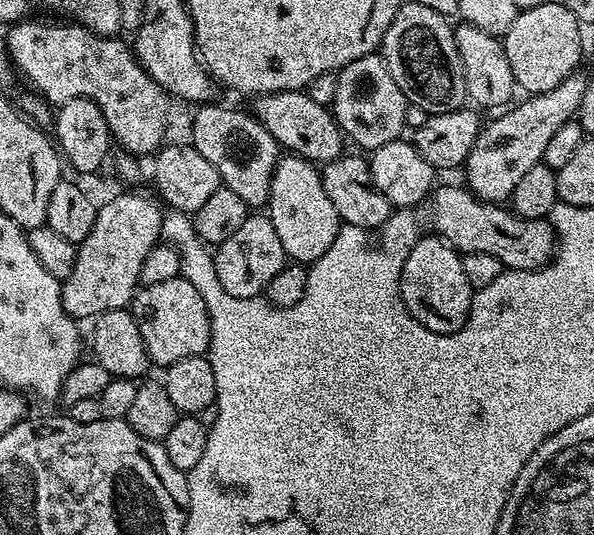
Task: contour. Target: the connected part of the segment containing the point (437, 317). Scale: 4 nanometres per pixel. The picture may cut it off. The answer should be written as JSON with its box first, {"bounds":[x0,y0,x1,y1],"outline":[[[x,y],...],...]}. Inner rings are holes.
{"bounds":[401,234,473,334],"outline":[[[438,234],[420,235],[418,242],[409,250],[401,277],[405,306],[429,330],[437,334],[460,332],[471,314],[473,289],[465,278],[465,266],[460,253],[456,252]]]}

